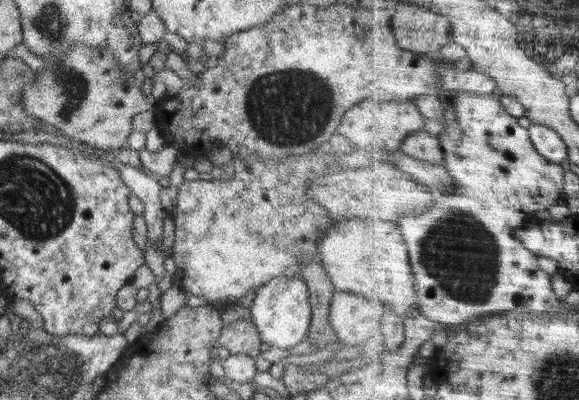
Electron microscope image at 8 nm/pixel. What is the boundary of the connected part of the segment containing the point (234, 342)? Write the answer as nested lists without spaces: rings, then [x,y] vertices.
[[[240,318],[223,326],[218,344],[228,349],[230,355],[247,354],[256,358],[261,353],[262,340],[253,322]]]

